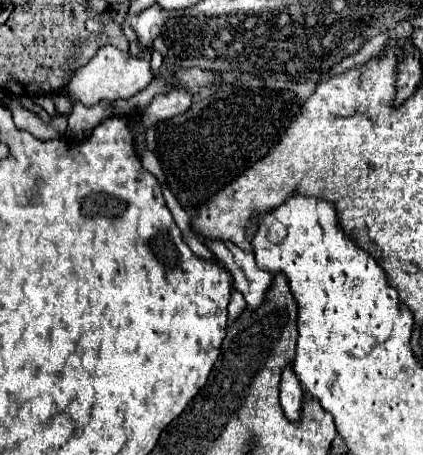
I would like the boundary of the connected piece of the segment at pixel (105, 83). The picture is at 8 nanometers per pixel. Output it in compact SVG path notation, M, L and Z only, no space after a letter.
M102 46L88 64L80 66L70 82L66 84L66 94L70 102L82 102L84 106L94 106L100 102L114 102L114 100L128 100L140 90L144 90L152 80L152 70L146 60L130 58L128 52L122 52L114 46Z

